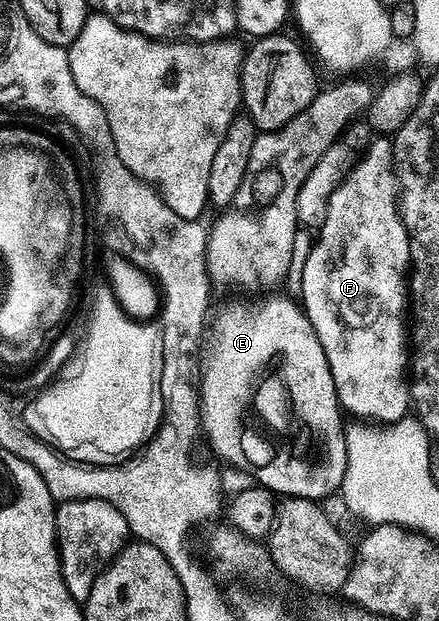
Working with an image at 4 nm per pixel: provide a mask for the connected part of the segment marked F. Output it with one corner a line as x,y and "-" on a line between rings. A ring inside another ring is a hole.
389,138
377,139
381,140
370,142
361,161
342,175
340,184
329,195
325,221
316,233
313,247
305,255
299,303
323,346
323,354
327,354
342,409
358,421
388,426
406,419
411,408
407,379
407,273
411,261
409,239
399,207
393,142

